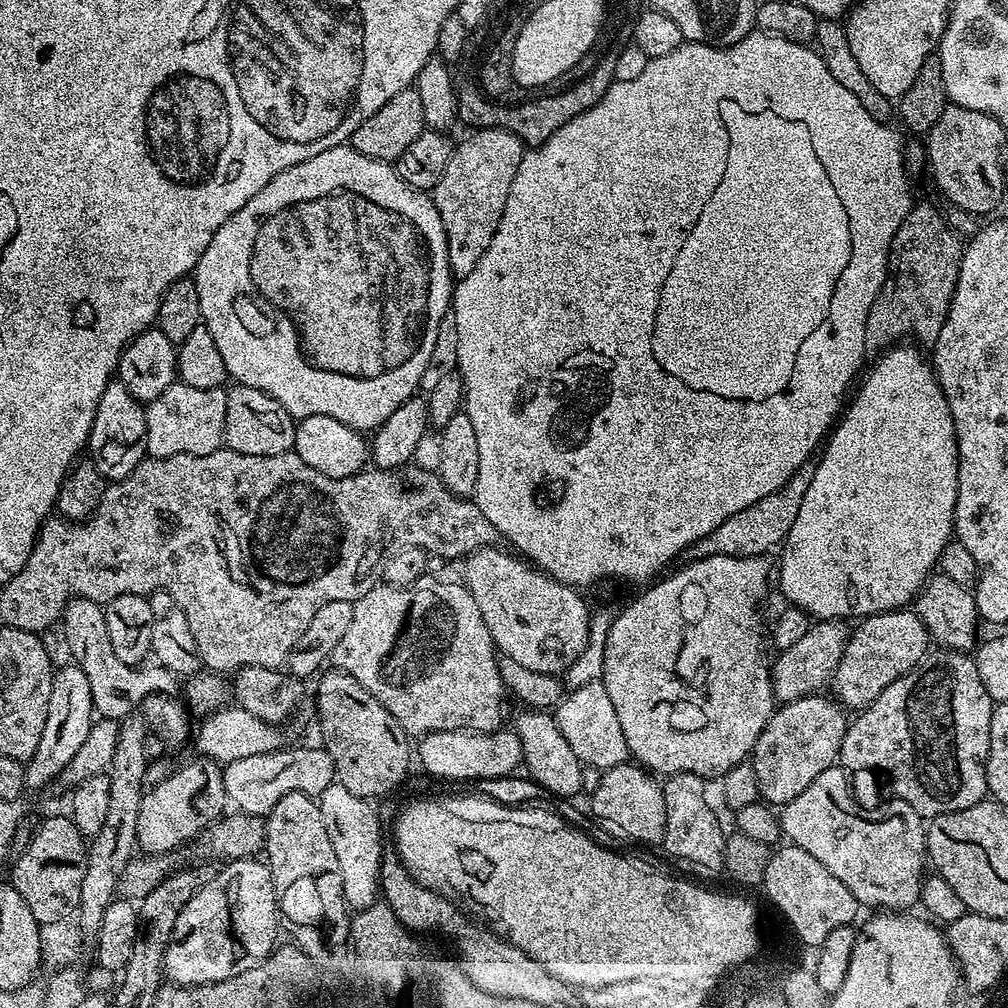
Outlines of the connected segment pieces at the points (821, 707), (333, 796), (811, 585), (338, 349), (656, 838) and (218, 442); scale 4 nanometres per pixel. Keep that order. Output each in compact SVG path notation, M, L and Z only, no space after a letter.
M817 694L780 704L766 722L758 742L752 748L750 763L757 775L759 795L769 805L789 804L822 770L839 761L842 738L850 723L847 711L831 695Z
M334 782L320 793L318 803L330 843L334 846L342 872L345 902L349 909L359 910L371 906L378 900L380 892L380 863L386 851L380 837L380 816L375 812L373 801L363 800L358 794L350 794L346 786Z
M893 346L879 357L880 361L868 372L864 385L856 392L852 405L843 409L838 423L831 429L818 459L815 461L814 478L810 478L810 486L806 489L806 498L802 498L802 507L798 509L798 518L794 518L794 526L790 526L788 539L782 545L780 556L780 592L789 605L807 612L816 620L839 620L856 616L863 618L879 612L892 612L895 608L908 608L920 595L920 589L933 575L939 565L943 548L954 536L956 518L956 499L958 498L958 442L954 422L950 414L950 406L946 402L946 394L940 389L932 365L919 347Z
M347 143L322 150L322 154L314 154L314 158L306 158L306 162L282 170L282 174L262 186L238 214L218 226L218 234L210 238L210 246L206 246L202 258L196 263L194 279L198 286L200 319L214 337L229 377L236 384L245 384L273 396L297 421L305 420L307 416L338 418L338 422L361 434L379 428L398 406L402 406L402 402L417 395L419 388L416 387L427 374L428 363L436 352L440 323L449 315L454 287L446 250L446 230L431 195L410 186L389 161L366 158L366 154L358 154L358 150Z
M625 762L601 771L598 786L590 793L592 812L600 820L613 824L640 844L659 845L666 830L666 798L661 781L647 768Z
M171 384L146 408L146 446L149 457L166 458L174 454L210 454L224 444L226 402L224 388L194 390L194 386Z

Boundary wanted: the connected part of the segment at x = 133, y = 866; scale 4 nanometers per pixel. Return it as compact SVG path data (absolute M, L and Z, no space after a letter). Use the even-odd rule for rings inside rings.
M239 810L231 814L225 814L215 820L195 840L185 847L176 849L175 852L134 855L118 878L117 893L126 900L142 901L146 898L146 894L150 894L150 890L154 890L154 886L161 884L170 874L191 865L194 858L200 862L227 862L255 857L265 847L265 821L261 817L248 816Z

